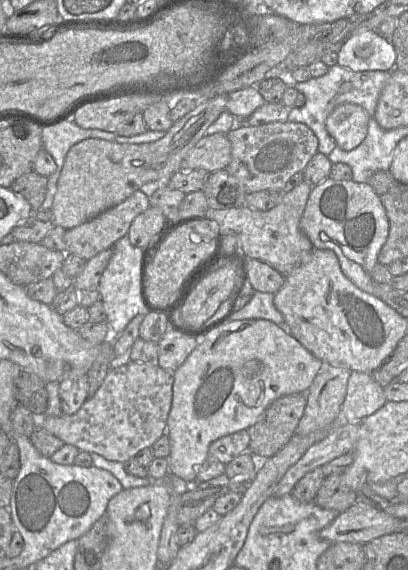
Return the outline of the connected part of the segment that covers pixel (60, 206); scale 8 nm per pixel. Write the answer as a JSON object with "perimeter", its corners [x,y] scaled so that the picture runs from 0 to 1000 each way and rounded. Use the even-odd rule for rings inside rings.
{"perimeter":[[[559,165],[495,174],[453,204],[426,214],[385,247],[309,253],[238,242],[206,244],[179,254],[157,282],[125,363],[127,391],[159,404],[189,398],[294,358],[348,325],[404,318],[441,298],[461,267],[505,235],[515,219],[554,193]]]}

